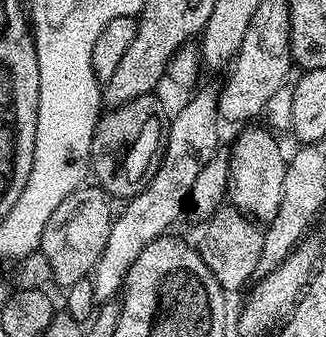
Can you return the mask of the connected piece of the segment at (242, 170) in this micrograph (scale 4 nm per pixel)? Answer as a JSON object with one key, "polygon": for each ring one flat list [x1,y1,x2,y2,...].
{"polygon":[[246,126,237,135,229,155,228,202,250,219,261,225,272,223,279,213,283,197,283,177,287,162,286,152,281,152,277,139,265,127]]}

